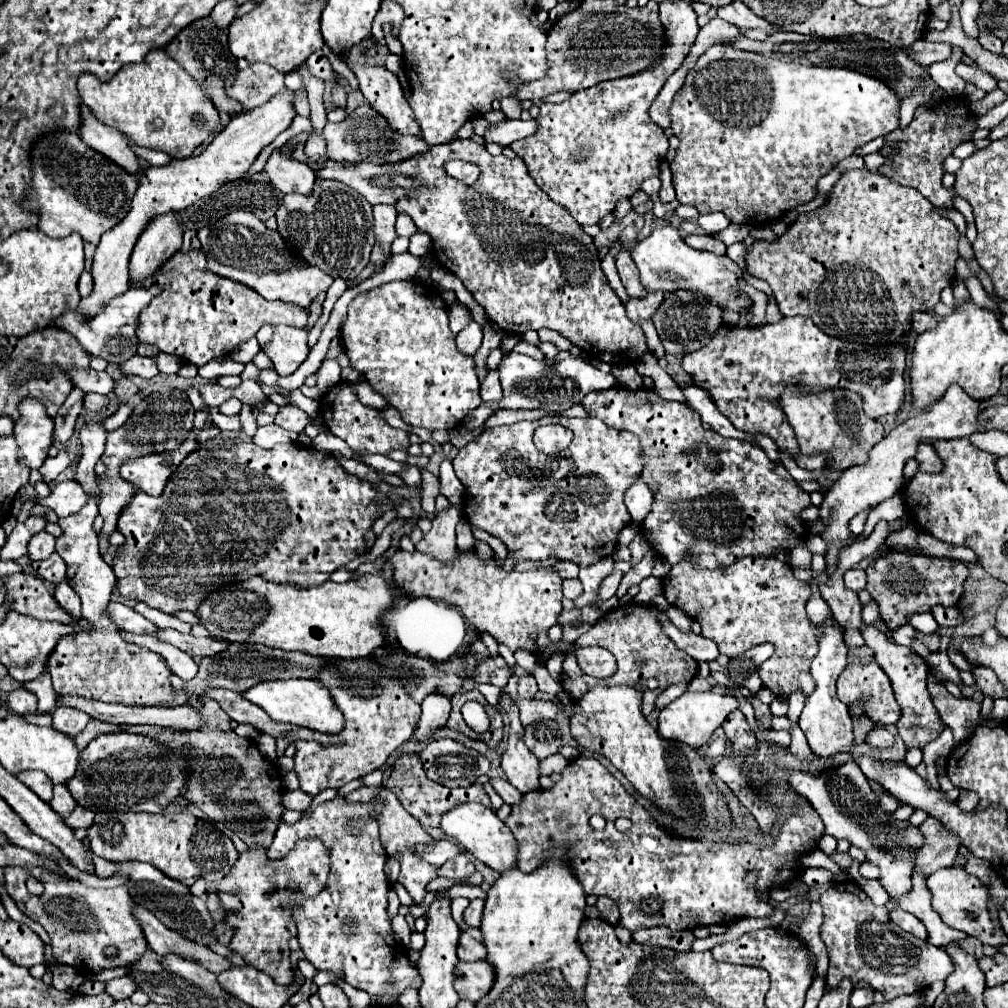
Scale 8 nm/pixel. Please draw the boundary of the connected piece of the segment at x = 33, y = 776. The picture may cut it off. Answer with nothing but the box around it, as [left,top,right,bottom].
[18,770,52,802]

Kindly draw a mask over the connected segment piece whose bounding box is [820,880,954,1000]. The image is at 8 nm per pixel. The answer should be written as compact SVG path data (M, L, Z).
M850 880L832 884L826 892L822 892L820 904L824 910L820 936L830 956L826 976L828 986L836 986L842 976L848 976L852 982L866 980L874 990L882 992L886 1000L892 1000L900 994L926 988L936 980L946 980L954 970L954 964L944 950L934 948L926 944L926 940L920 940L908 932L902 932L890 920L890 912L874 906L860 886Z

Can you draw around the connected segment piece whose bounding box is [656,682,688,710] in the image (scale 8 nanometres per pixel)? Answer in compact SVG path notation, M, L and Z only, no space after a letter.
M678 682L678 684L672 684L670 688L666 688L660 696L658 696L658 700L656 700L656 708L664 708L664 706L668 706L668 702L672 702L672 700L676 700L678 696L682 696L684 692L686 692L686 688L688 688L688 682Z

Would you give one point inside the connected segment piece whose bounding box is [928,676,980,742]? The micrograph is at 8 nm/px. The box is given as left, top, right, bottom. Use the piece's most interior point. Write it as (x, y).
(959, 713)

